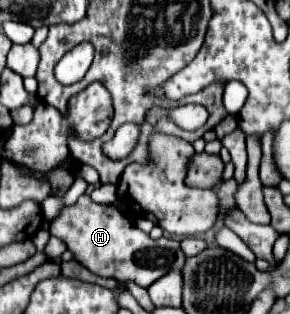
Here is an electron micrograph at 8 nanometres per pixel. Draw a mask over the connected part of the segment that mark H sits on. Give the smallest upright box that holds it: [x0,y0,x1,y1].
[50,195,184,287]

